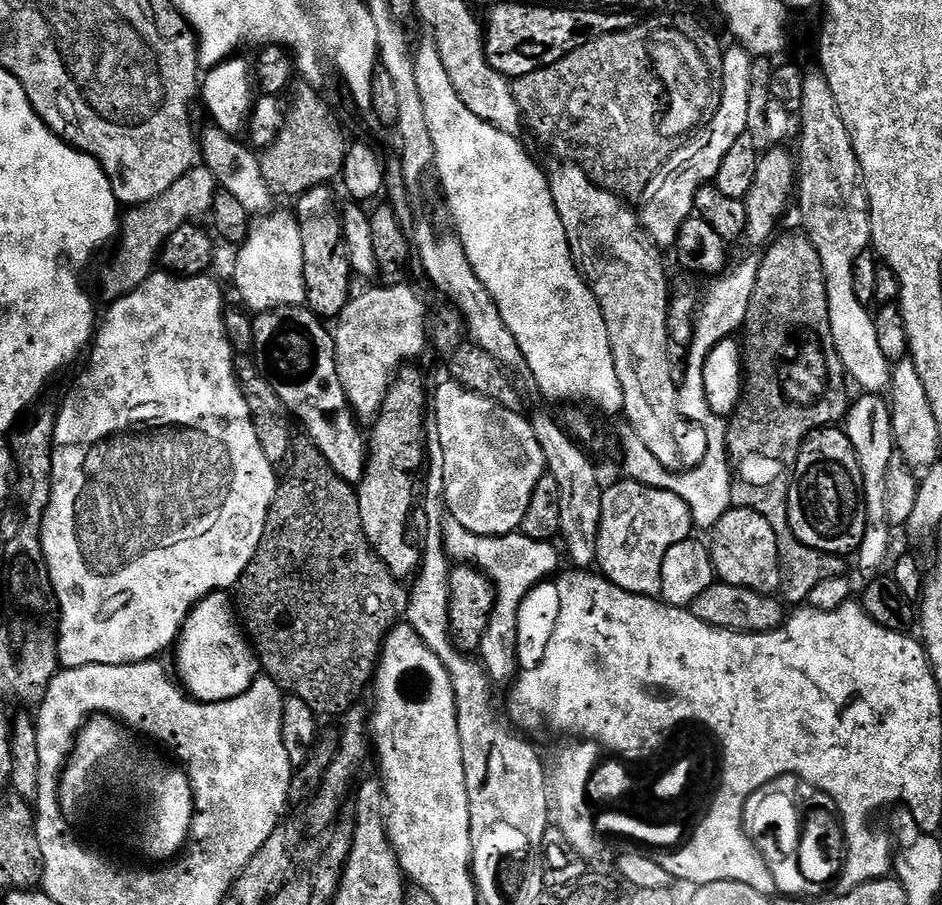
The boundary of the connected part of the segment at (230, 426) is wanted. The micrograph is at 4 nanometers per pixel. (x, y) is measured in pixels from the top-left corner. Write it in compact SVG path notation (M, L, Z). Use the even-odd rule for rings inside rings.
M160 270L151 276L144 285L138 286L132 293L126 294L125 297L118 298L117 301L109 303L106 308L108 309L108 313L106 313L105 316L103 313L102 323L95 333L94 343L90 348L92 357L88 360L88 369L77 378L76 385L72 388L72 393L64 400L64 409L58 412L58 415L55 417L56 432L53 434L52 442L52 493L50 494L48 508L44 512L44 520L41 523L41 546L44 551L46 566L49 568L49 580L52 583L54 600L60 603L60 628L58 627L59 663L63 665L64 668L94 666L95 664L101 664L102 666L140 664L144 660L159 657L161 655L159 652L162 651L163 648L169 647L168 649L171 649L173 645L177 643L184 623L188 620L188 616L192 612L192 607L194 607L197 602L205 600L212 592L235 589L236 585L240 583L246 566L250 566L250 562L262 542L262 534L266 526L268 511L272 505L273 498L276 497L276 489L278 487L278 478L276 480L277 469L270 462L269 458L266 458L266 454L263 453L262 442L259 441L258 434L255 432L255 427L252 424L253 415L250 412L250 406L247 405L244 399L240 381L237 380L234 351L232 352L232 344L228 341L228 328L224 325L224 292L220 289L219 282L211 280L210 277L211 275L208 274L184 277ZM142 378L146 382L154 381L154 384L140 384L140 379Z

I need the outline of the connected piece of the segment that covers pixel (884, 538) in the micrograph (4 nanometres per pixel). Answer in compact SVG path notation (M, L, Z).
M862 394L849 407L844 418L844 431L858 454L863 474L864 507L867 510L866 534L857 549L856 558L866 572L878 569L890 548L890 523L886 512L886 472L896 456L895 436L892 428L891 407L885 397L878 394Z

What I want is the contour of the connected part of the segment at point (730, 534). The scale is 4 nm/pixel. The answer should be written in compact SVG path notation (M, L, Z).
M731 507L710 529L710 535L713 570L723 583L742 586L755 592L779 593L778 541L770 522L755 507Z

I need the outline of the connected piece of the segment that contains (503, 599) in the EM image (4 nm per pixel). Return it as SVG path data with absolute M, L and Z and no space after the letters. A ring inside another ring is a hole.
M449 519L444 525L444 549L453 561L480 569L493 582L496 602L489 613L488 634L485 637L482 663L493 683L511 683L520 664L517 626L520 606L533 587L547 581L558 571L560 556L551 541L536 540L523 532L514 531L502 536L479 536L469 527Z

